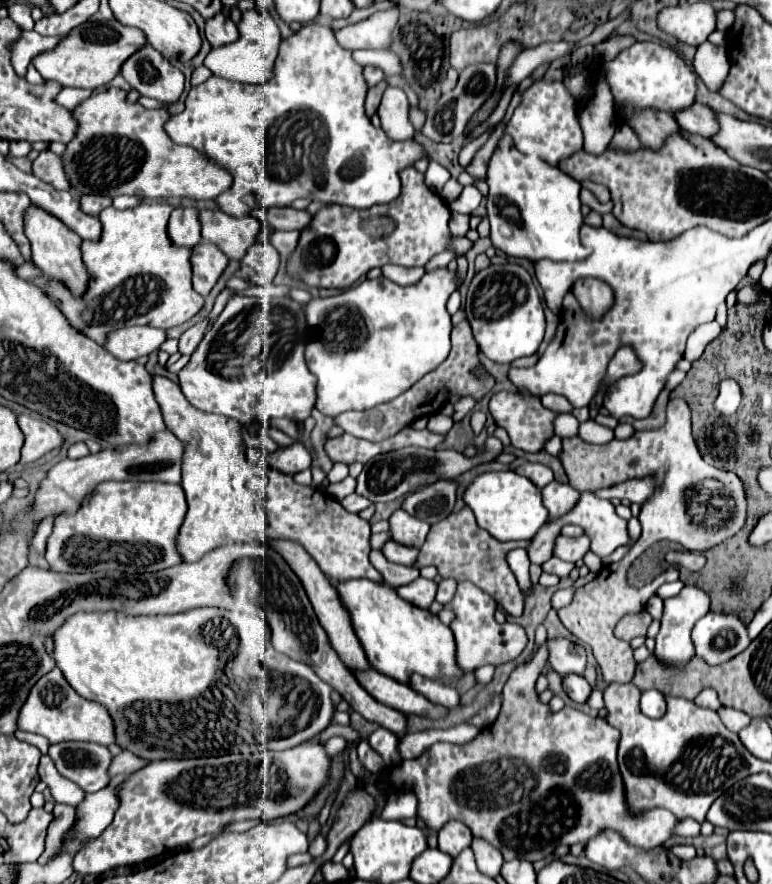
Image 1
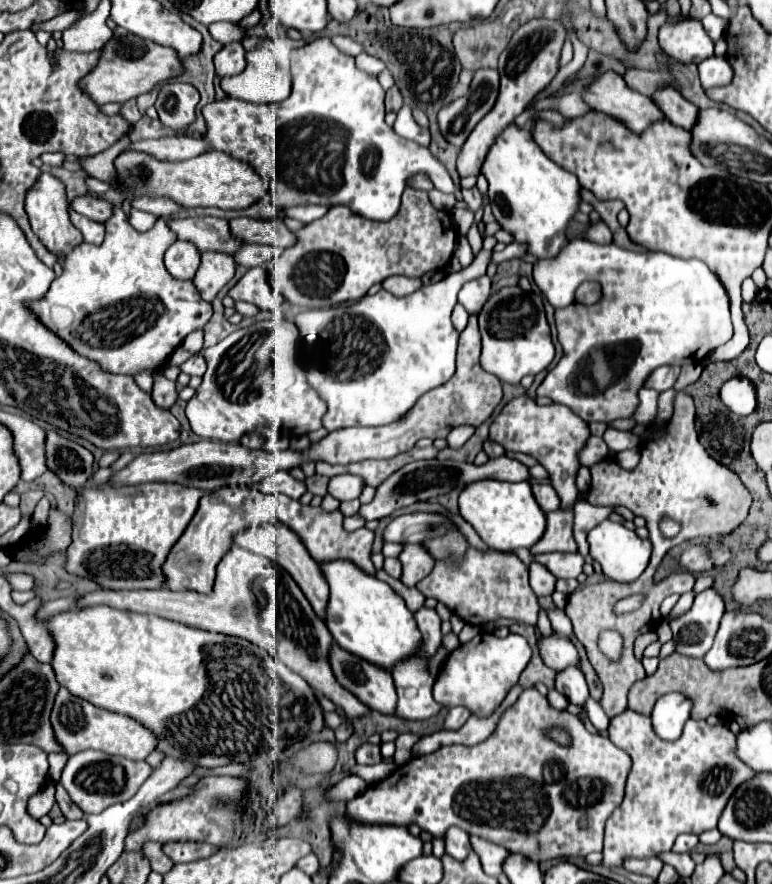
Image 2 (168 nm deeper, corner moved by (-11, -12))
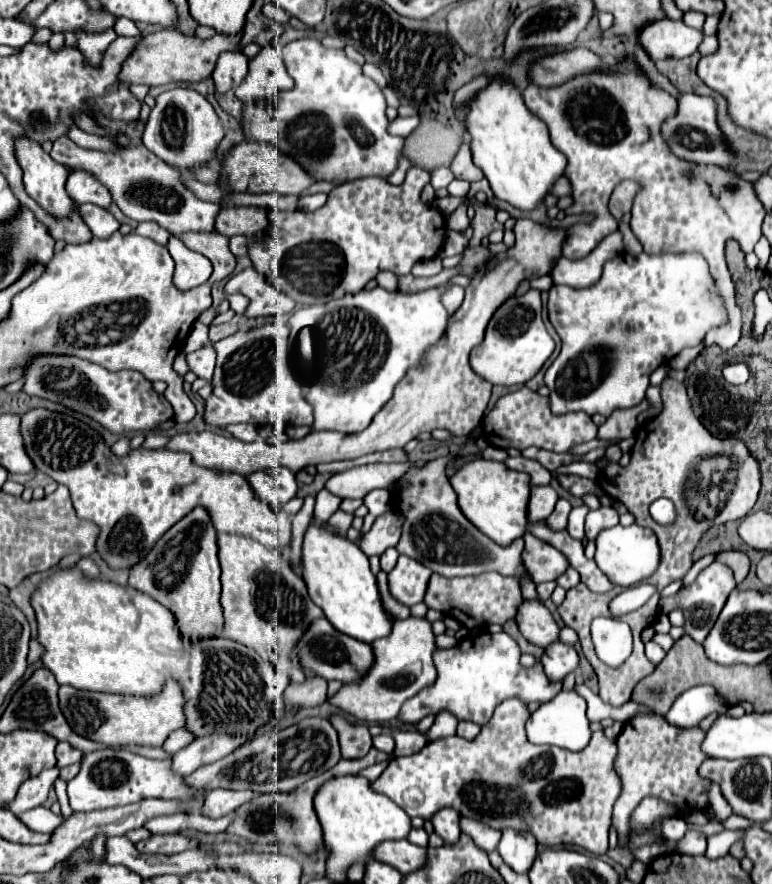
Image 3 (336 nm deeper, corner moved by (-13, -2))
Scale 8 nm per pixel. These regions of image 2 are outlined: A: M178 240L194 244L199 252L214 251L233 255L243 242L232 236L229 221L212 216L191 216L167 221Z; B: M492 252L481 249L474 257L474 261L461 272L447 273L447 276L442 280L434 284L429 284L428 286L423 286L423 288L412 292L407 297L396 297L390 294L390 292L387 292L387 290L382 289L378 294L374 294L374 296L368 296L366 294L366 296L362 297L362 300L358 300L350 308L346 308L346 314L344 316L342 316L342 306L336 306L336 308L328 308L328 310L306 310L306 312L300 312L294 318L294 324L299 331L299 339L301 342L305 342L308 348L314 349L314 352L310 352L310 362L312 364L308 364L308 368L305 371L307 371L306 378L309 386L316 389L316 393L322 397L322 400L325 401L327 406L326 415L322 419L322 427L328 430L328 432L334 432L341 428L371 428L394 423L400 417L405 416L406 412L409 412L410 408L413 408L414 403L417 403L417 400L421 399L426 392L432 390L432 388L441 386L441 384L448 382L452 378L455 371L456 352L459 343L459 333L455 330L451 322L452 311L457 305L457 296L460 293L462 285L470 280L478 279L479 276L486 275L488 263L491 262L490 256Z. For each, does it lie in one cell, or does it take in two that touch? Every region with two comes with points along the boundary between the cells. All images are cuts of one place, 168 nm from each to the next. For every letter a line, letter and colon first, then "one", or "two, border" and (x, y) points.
A: one
B: one

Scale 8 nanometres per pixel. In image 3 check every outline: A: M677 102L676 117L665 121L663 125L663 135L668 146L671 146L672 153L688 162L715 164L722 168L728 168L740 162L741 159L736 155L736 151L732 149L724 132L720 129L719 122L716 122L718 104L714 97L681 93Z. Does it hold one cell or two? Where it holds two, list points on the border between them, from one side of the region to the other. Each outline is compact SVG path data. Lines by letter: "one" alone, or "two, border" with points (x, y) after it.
A: one

